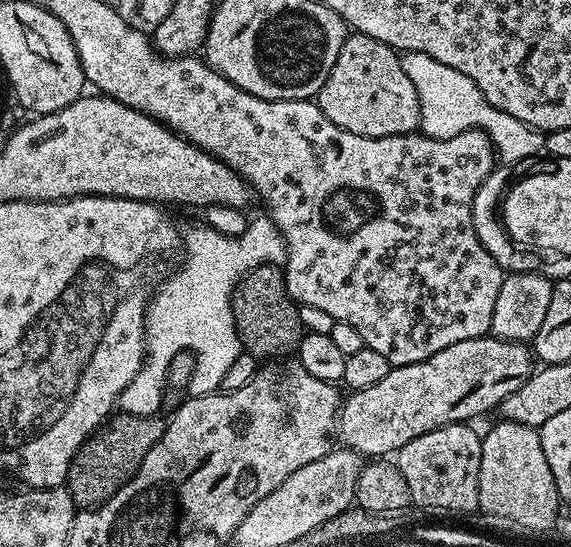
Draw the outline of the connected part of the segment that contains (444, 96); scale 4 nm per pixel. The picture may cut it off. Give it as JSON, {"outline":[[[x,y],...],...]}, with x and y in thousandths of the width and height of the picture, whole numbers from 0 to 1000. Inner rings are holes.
{"outline":[[[737,95],[706,97],[701,112],[704,128],[711,128],[718,150],[725,150],[725,165],[732,165],[734,239],[741,247],[779,256],[795,252],[795,245],[835,234],[860,252],[869,283],[883,300],[930,293],[953,278],[954,243],[942,234],[930,234],[921,223],[907,223],[907,216],[893,216],[893,208],[886,208],[886,201],[872,201],[872,194],[858,194],[844,165],[837,165],[837,157],[830,157],[830,150],[823,150],[816,135],[788,121],[774,121],[767,106],[753,106],[753,99]]]}

